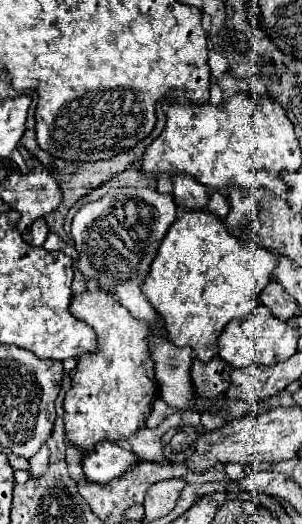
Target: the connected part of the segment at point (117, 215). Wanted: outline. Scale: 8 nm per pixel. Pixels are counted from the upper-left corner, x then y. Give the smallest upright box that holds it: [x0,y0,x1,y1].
[72,187,176,325]

